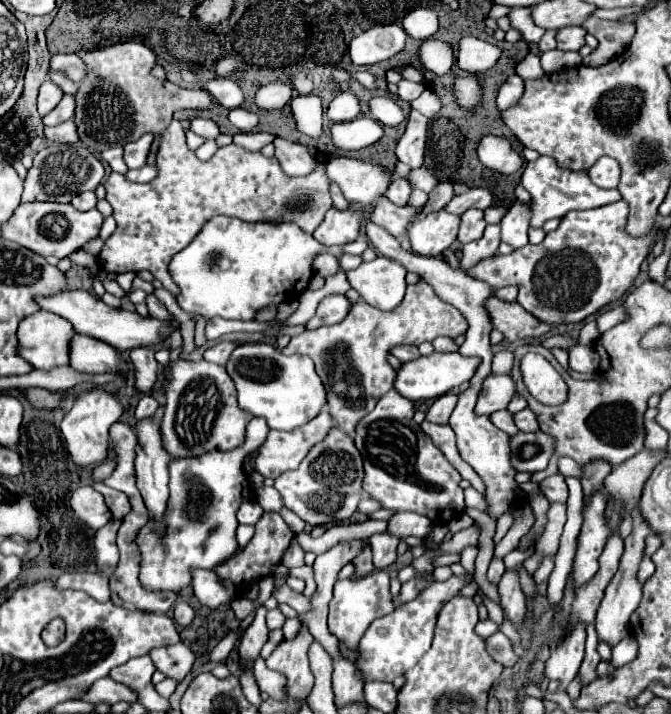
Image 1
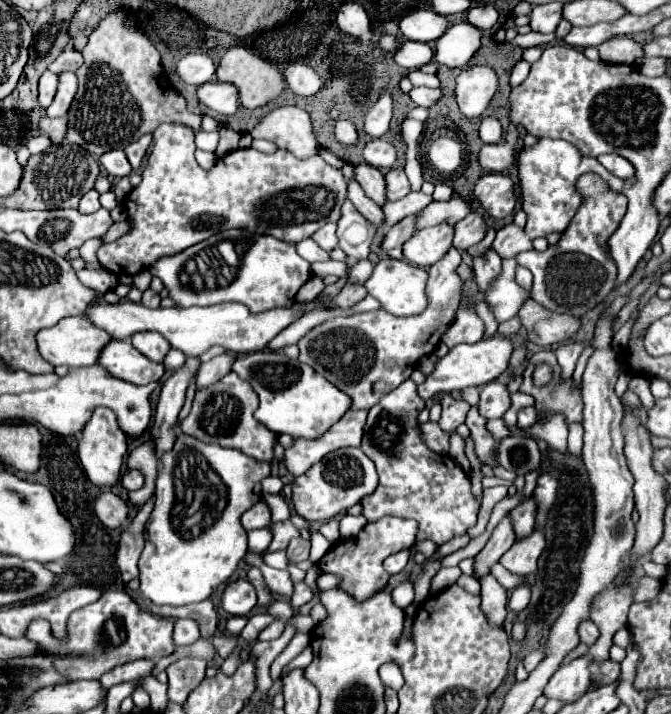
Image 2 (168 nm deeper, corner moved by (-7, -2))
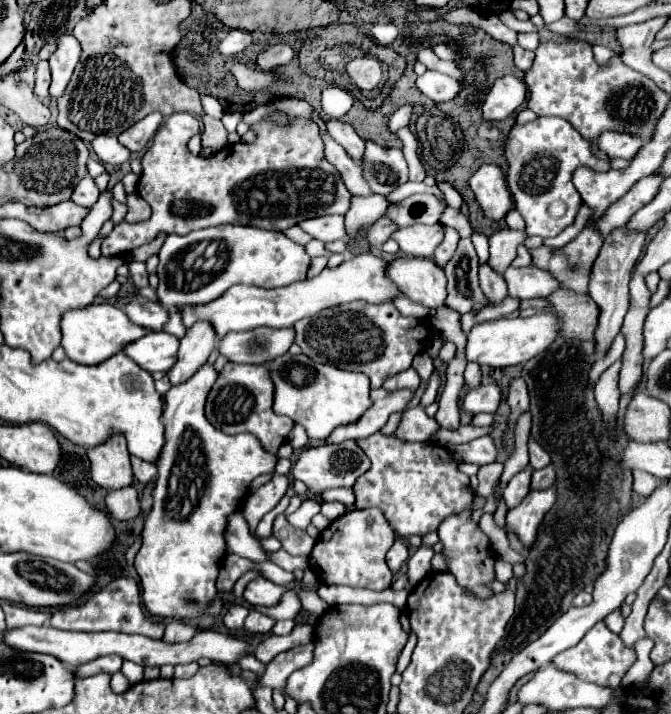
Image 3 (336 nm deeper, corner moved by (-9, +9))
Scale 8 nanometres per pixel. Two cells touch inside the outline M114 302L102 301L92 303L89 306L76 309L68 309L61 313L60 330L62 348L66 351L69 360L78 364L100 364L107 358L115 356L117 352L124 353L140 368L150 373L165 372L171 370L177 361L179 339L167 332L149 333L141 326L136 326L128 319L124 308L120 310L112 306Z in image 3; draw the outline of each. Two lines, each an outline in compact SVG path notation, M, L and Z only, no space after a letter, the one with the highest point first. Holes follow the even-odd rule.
M102 301L82 308L68 309L61 313L60 345L66 351L65 354L69 360L84 365L100 364L100 362L122 351L126 344L149 334L149 331L145 331L141 326L136 326L128 319L124 308L120 307L118 310L116 306L112 306L113 304L114 302Z
M155 332L126 344L122 353L150 373L171 370L177 361L179 339L167 332Z

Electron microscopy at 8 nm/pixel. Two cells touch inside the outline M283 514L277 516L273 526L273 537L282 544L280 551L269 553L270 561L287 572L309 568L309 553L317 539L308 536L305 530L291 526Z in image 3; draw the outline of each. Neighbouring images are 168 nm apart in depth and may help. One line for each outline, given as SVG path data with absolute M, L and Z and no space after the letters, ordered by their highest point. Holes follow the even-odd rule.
M283 514L277 516L273 526L273 537L282 544L286 553L297 558L307 558L317 539L308 536L305 530L291 526Z
M281 549L280 551L269 553L270 561L283 568L287 572L294 572L294 570L306 570L309 568L309 560L307 558L297 558L291 556Z

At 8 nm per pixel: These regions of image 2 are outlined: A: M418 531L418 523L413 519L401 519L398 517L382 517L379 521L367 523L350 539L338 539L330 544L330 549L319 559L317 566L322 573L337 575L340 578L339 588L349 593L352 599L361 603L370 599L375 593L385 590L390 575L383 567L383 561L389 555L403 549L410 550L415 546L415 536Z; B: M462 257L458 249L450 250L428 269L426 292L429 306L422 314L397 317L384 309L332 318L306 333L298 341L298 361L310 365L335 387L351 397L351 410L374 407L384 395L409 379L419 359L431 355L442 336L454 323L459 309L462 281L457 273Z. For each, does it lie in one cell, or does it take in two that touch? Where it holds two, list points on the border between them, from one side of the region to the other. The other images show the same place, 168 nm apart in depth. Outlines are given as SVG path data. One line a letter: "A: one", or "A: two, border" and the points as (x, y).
A: one
B: one

